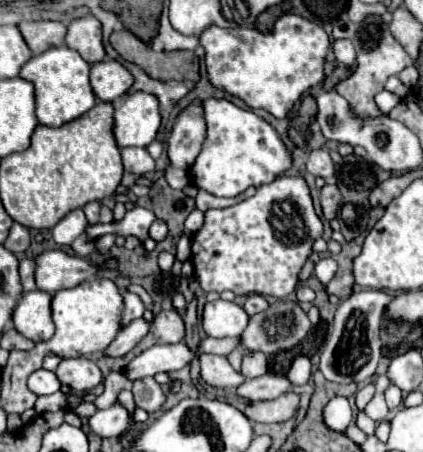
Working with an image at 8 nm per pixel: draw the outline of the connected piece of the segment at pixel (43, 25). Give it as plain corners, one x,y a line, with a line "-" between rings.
22,21
18,29
34,55
48,51
50,47
64,45
66,25
58,21

